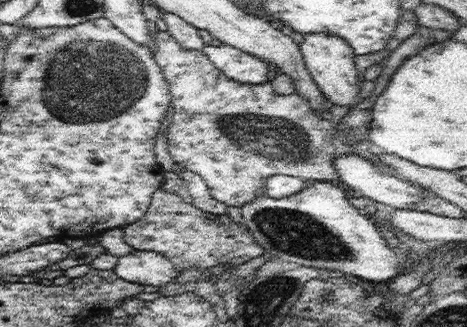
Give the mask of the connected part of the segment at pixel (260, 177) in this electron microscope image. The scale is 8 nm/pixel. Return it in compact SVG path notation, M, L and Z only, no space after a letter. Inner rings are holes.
M168 31L155 33L155 36L152 37L152 43L156 45L153 51L154 58L159 64L164 78L167 80L171 94L170 105L173 107L173 119L171 119L171 124L167 127L166 132L168 135L168 152L174 162L201 175L206 181L210 194L215 199L225 203L225 205L229 207L242 207L243 204L265 195L265 180L270 175L290 175L300 177L304 181L314 179L316 182L331 182L334 179L338 179L338 173L334 166L334 159L339 152L339 148L335 142L335 121L325 121L325 119L317 115L310 106L310 103L301 94L295 92L289 95L279 95L275 93L271 81L262 84L248 84L229 79L227 75L219 71L219 69L209 61L209 58L205 55L203 50L185 49Z

